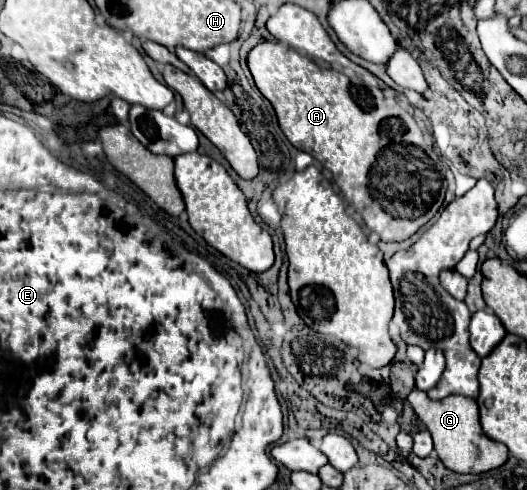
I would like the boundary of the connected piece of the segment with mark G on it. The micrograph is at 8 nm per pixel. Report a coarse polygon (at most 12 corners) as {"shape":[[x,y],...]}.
{"shape":[[407,396],[439,460],[459,474],[503,466],[467,396]]}

